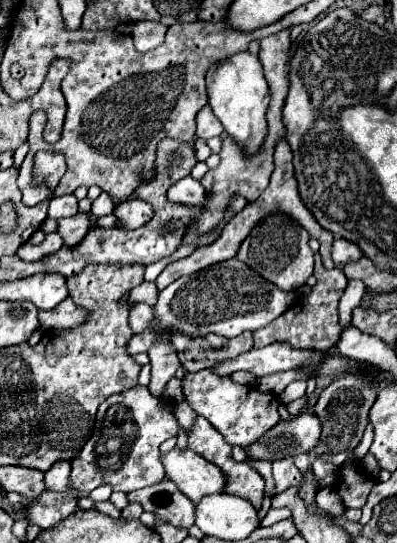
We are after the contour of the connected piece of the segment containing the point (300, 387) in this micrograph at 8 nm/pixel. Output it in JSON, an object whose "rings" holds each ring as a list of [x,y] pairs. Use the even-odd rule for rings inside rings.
{"rings":[[[304,380],[294,381],[286,387],[280,394],[280,399],[283,404],[287,405],[290,401],[294,401],[305,395],[307,382]]]}

